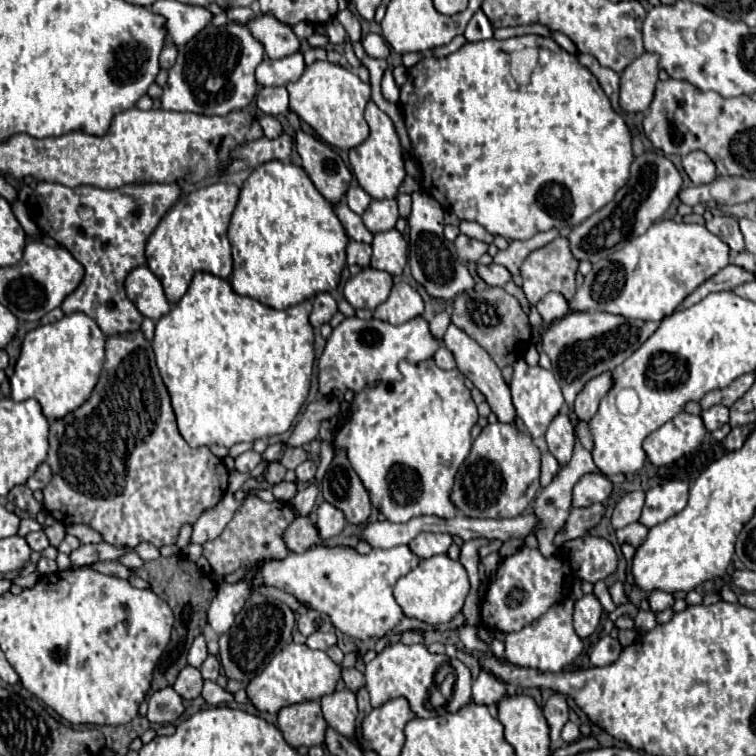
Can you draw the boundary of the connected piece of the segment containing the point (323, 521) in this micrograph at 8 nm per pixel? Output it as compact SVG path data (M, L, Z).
M323 502L317 510L317 530L321 534L323 540L337 536L345 526L345 514L341 514L341 510L337 510L335 506L329 506L329 502Z

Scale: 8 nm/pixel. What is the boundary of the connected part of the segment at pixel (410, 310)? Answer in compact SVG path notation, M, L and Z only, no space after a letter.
M397 282L389 298L383 304L379 304L373 312L375 318L385 320L389 324L403 324L421 314L423 314L423 300L407 282Z

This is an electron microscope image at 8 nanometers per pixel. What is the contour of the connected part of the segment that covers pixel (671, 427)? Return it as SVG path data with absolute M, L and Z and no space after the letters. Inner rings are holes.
M681 412L651 432L643 448L655 466L665 466L693 452L705 440L705 434L707 430L701 416Z

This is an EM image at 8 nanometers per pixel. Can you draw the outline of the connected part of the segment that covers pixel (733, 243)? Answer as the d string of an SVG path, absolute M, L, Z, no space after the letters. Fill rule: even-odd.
M715 216L705 226L707 226L709 232L719 236L723 242L727 242L731 250L735 250L735 252L743 252L745 250L743 234L741 234L739 224L737 224L735 218L731 218L731 216Z

